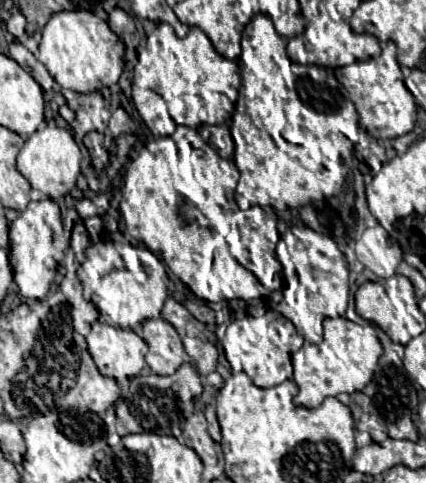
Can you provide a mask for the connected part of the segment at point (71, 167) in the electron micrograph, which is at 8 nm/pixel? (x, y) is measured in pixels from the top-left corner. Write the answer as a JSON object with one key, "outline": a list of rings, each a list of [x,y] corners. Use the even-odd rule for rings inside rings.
{"outline":[[[41,127],[37,129],[23,145],[17,155],[17,169],[31,183],[33,189],[39,189],[49,199],[59,199],[77,187],[77,177],[81,173],[81,151],[71,135],[63,127]]]}

